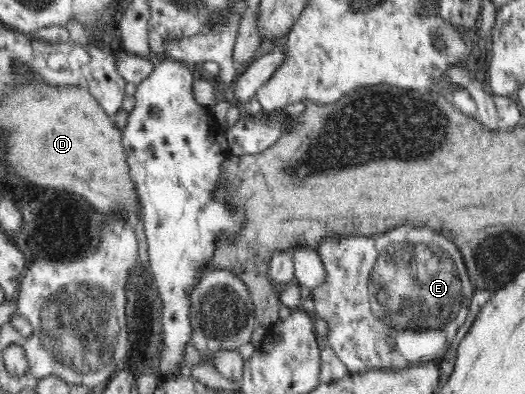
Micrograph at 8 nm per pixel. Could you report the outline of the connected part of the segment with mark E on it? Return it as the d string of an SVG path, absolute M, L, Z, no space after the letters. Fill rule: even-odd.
M395 228L395 232L391 234L372 235L372 236L342 236L341 239L326 239L322 241L317 254L323 261L323 267L327 271L325 282L321 286L317 286L311 290L313 299L315 299L315 315L314 317L322 318L328 324L327 344L339 360L352 373L363 373L372 369L405 369L419 364L425 364L429 360L436 360L442 357L450 340L456 334L457 328L464 323L469 314L469 305L473 296L473 284L469 281L469 275L461 252L453 246L453 242L449 242L447 238L433 234L429 228Z

